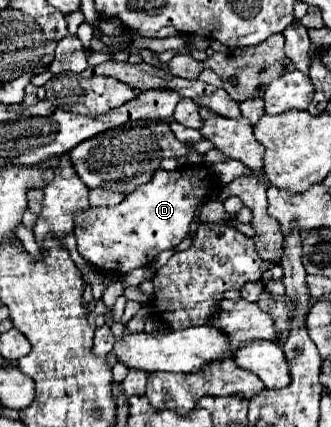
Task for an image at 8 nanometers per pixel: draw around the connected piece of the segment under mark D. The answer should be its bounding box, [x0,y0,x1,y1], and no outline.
[75,169,213,273]

